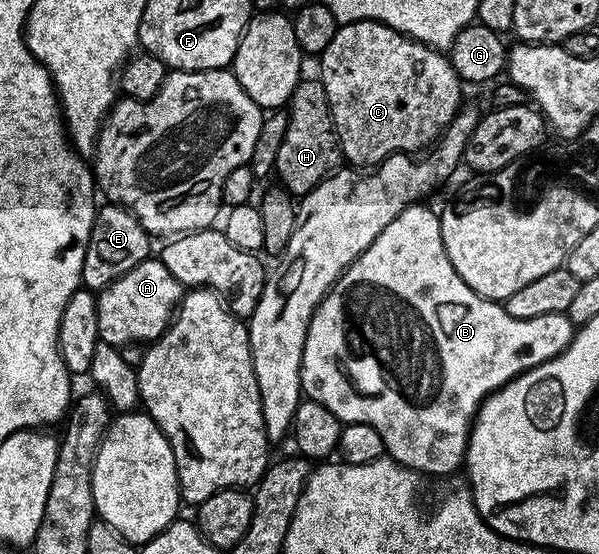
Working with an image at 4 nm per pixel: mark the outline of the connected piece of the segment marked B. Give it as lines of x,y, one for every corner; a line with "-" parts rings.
419,202
408,206
380,234
376,234
376,242
364,250
364,254
356,257
342,272
334,285
331,286
326,297
318,304
318,309
312,314
308,334
304,338
304,354
302,355
302,390
309,399
323,404
343,424
364,422
376,430
380,430
380,438
384,438
385,455
406,468
412,468
419,474
431,472
434,476
446,476
463,467
466,459
466,447
470,441
470,430
478,407
496,389
504,387
509,380
514,380
520,373
527,372
529,368
540,366
552,358
556,358
570,345
574,338
576,325
574,325
565,312
560,314
540,314
540,318
517,320
508,314
501,303
485,300
478,296
460,274
448,262
448,254
444,250
442,231
440,230
440,216
437,211
425,208
425,203

